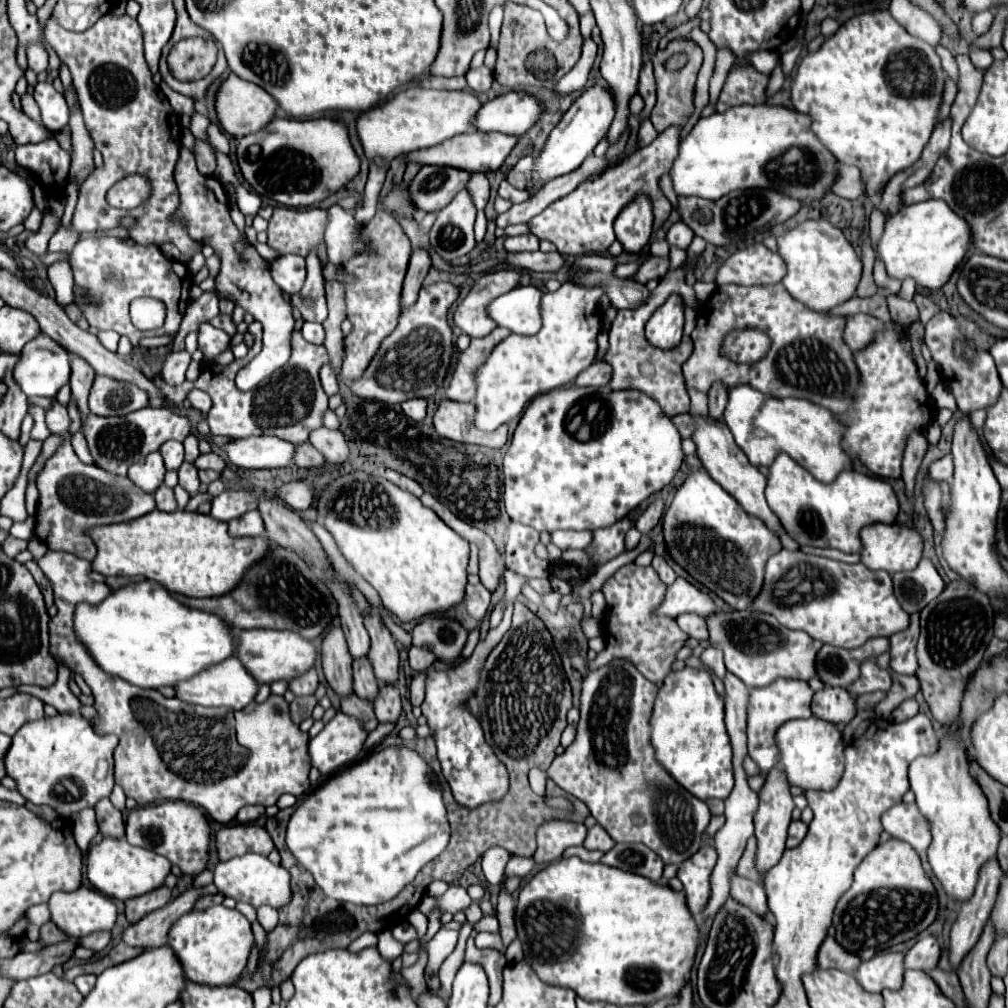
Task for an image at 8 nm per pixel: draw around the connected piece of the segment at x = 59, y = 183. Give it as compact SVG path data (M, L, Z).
M54 138L18 146L16 162L34 174L48 198L64 196L70 170L70 152L66 152Z

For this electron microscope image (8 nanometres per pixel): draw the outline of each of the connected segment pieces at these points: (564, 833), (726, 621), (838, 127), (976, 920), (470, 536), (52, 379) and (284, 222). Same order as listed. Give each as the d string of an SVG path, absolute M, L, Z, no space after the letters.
M552 820L538 828L538 850L534 854L536 864L550 864L562 858L562 852L568 846L582 846L586 840L586 826L568 822L568 820Z
M716 610L706 618L706 626L710 634L708 638L710 646L724 652L724 662L728 672L738 676L748 688L768 686L780 676L798 678L798 680L810 680L816 676L814 660L816 660L816 652L822 648L822 642L818 640L812 642L812 638L802 630L784 628L782 634L782 626L770 614L754 614L752 610L742 610L742 612Z
M890 12L860 14L850 18L838 32L822 42L816 52L802 58L792 80L790 98L794 110L812 118L812 132L820 144L830 150L838 162L852 164L862 170L864 182L870 186L868 196L886 184L898 170L912 166L926 146L942 102L944 70L934 48L916 36L910 36Z
M990 860L980 870L980 880L974 896L962 904L962 910L952 926L950 932L950 948L948 948L948 960L952 970L958 970L964 956L974 948L974 944L980 940L984 926L988 922L990 910L994 906L998 884L1002 880L1002 870L998 866L998 860Z
M422 494L422 504L432 508L456 534L460 534L464 540L472 542L478 546L478 552L480 552L480 582L490 590L494 592L498 588L498 582L500 582L500 576L502 572L506 570L504 568L504 560L500 556L500 552L496 550L494 542L490 540L490 536L486 536L482 530L478 528L472 528L470 524L462 522L460 518L456 518L444 504L440 504L432 494Z
M40 334L36 340L32 340L30 344L26 344L26 348L22 348L20 352L20 360L14 368L14 382L20 386L20 390L30 398L30 396L56 396L56 392L68 384L68 376L70 376L70 354L56 344L54 340L50 340L46 334Z
M276 206L268 222L268 246L280 254L306 256L312 246L318 246L320 262L326 264L326 250L322 244L322 232L326 226L326 210L306 208L294 210Z

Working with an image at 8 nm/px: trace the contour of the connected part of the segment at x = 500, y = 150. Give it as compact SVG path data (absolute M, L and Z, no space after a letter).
M466 132L460 136L454 136L450 140L444 140L438 146L432 148L424 148L424 150L416 150L410 152L406 156L408 162L418 162L418 164L434 164L434 166L454 166L454 168L462 168L468 172L496 172L504 160L508 158L508 154L514 150L514 146L518 144L518 136L510 136L510 134L498 134L498 132Z

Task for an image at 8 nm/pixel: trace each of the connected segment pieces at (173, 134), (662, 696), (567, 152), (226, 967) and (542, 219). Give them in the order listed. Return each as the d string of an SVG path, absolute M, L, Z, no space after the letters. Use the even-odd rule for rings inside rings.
M106 14L92 28L84 30L82 34L80 32L74 34L74 32L64 30L62 26L58 26L58 22L54 18L50 18L44 32L46 32L48 44L56 50L60 60L70 68L74 88L78 88L76 92L78 92L80 108L82 108L82 114L84 114L84 120L86 120L86 128L90 130L94 146L104 156L104 166L96 168L80 188L80 196L78 196L74 218L72 218L72 226L70 228L60 226L60 230L50 240L48 252L72 252L72 248L76 244L76 238L80 234L94 234L94 232L100 232L100 230L116 228L116 226L120 226L122 216L134 216L138 220L136 226L132 226L128 230L130 236L138 244L172 242L184 254L198 252L200 246L186 234L184 224L172 224L172 220L170 220L172 212L178 208L178 188L176 188L176 182L174 182L174 166L176 166L176 160L180 156L182 128L180 128L180 122L178 122L178 114L174 112L174 108L170 106L170 102L166 100L166 96L162 94L158 84L154 84L154 80L152 80L152 72L150 72L150 68L144 60L142 32L140 32L138 22L134 18L130 18L128 14L122 14L122 16ZM132 172L138 172L138 174L144 174L144 176L150 178L152 196L148 198L148 202L144 202L142 206L138 206L134 210L114 210L114 208L110 208L106 198L104 198L108 188L114 182L118 182L120 178L124 178L126 174L132 174Z
M686 666L666 676L654 700L654 710L650 718L650 742L656 750L656 760L666 768L666 772L670 772L670 776L674 776L674 780L678 780L678 784L682 784L682 788L686 788L698 800L702 802L710 798L724 800L732 792L734 788L732 748L724 726L724 702L716 694L712 676L706 670Z
M600 86L588 88L574 100L574 104L562 116L558 126L550 132L538 158L536 160L532 156L520 158L518 164L508 172L508 182L520 190L532 190L538 182L546 184L548 180L552 180L556 176L570 174L588 158L588 154L592 154L596 144L606 136L606 132L612 124L612 118L614 118L614 100L612 100L608 88L600 88Z
M222 904L206 910L190 910L190 914L180 916L168 930L168 946L180 960L184 976L208 986L230 986L244 970L252 944L254 934L250 922L238 910Z
M682 126L666 128L664 132L658 134L658 138L650 146L638 148L634 154L626 156L616 168L606 170L604 174L600 174L594 180L582 182L574 192L552 202L544 212L534 216L528 222L530 232L534 236L538 236L540 240L550 240L552 244L556 244L558 252L562 252L562 254L578 256L578 254L586 254L586 252L606 252L610 248L610 244L614 242L612 222L616 220L618 212L638 192L646 192L652 198L654 224L660 226L668 218L672 206L660 192L658 178L670 170L670 166L678 154L680 132L682 132Z

